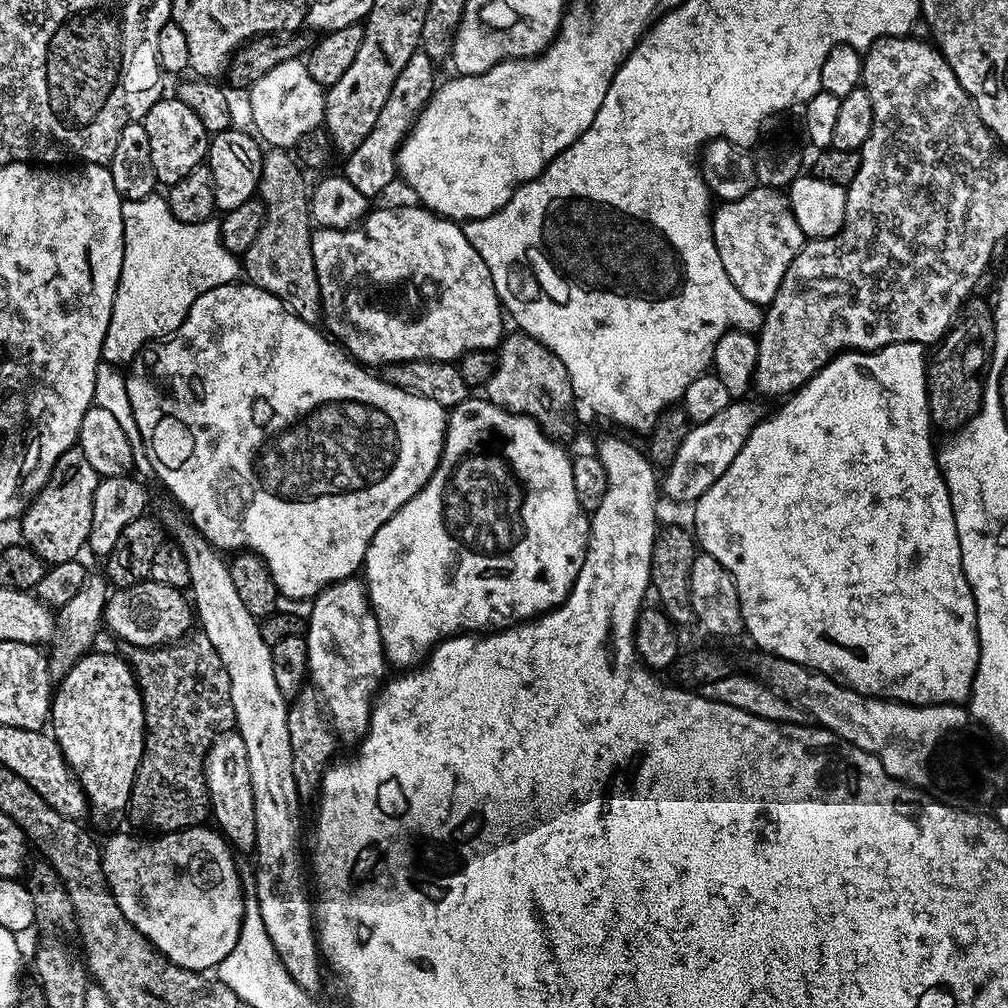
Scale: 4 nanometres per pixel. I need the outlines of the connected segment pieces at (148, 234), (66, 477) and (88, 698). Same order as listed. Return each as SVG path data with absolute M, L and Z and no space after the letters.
M153 194L141 200L125 200L122 206L122 222L124 223L122 274L110 314L110 326L100 351L103 362L97 364L94 374L94 404L95 407L108 411L118 421L118 426L122 426L130 446L136 450L141 447L140 431L138 422L134 422L134 410L130 406L130 394L126 390L128 377L112 364L127 366L145 344L171 336L186 318L190 306L194 306L196 299L206 294L206 290L214 290L214 286L233 283L241 275L242 264L220 241L220 225L215 219L201 224L178 222L178 218L170 214L168 201L163 195Z
M78 446L66 450L66 454L62 454L56 460L54 470L50 474L50 478L45 482L43 490L38 495L32 497L27 508L24 509L24 515L19 517L20 532L23 543L34 550L34 554L38 554L38 558L44 560L45 565L51 566L58 562L70 562L77 559L85 551L88 543L88 534L90 532L90 522L94 514L94 490L98 486L101 477L96 475L94 466L90 466L90 462L86 459L86 454L82 454L82 450Z
M89 651L81 656L78 662L74 662L74 666L70 666L70 670L64 677L58 681L58 687L55 689L52 698L52 707L50 709L50 732L55 736L56 744L62 750L65 762L68 763L72 773L75 774L77 782L84 789L84 799L87 807L92 808L100 816L112 816L115 812L123 813L128 806L128 799L132 793L134 786L134 778L136 771L140 765L140 759L144 753L144 703L142 702L142 693L140 687L136 685L136 675L132 673L132 667L128 665L127 659L123 655L115 656L112 652L96 652Z

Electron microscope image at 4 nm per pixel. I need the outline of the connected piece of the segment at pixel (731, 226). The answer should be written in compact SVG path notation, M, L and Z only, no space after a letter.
M763 186L750 190L746 198L723 201L712 213L712 237L730 282L738 286L742 298L761 306L771 304L790 262L806 243L787 195L781 189Z

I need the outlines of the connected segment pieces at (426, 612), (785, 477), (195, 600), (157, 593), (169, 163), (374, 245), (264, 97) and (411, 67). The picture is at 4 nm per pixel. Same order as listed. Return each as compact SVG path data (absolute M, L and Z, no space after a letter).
M469 398L447 413L444 426L444 445L438 466L426 482L426 486L410 502L406 502L380 527L364 555L362 579L368 589L368 601L378 618L378 630L382 634L382 646L389 665L396 670L411 670L427 657L428 653L450 636L461 634L487 634L501 628L541 616L551 608L557 608L570 594L588 549L589 517L581 511L574 490L573 457L563 443L547 436L529 416L514 414L494 406L487 398Z
M891 344L876 352L849 350L839 353L825 368L818 370L781 404L784 405L773 416L771 413L767 418L761 420L759 426L749 434L746 438L746 446L742 446L742 450L738 450L738 458L734 458L734 462L730 462L730 470L726 470L726 474L722 474L722 478L718 478L718 482L714 482L714 486L710 486L710 490L706 490L706 494L702 494L694 504L694 508L696 508L696 528L694 527L696 543L703 552L718 558L718 562L722 562L722 566L726 566L726 570L734 578L734 586L738 590L738 602L742 606L742 622L746 636L749 636L760 647L761 653L786 658L790 662L798 662L802 666L812 669L813 672L826 674L830 679L836 680L839 684L845 684L847 688L853 688L855 692L860 692L864 696L878 696L882 700L895 700L902 704L963 705L972 694L972 683L980 661L980 639L976 633L976 603L974 602L974 594L970 590L970 582L966 578L962 566L962 550L958 542L958 530L954 522L950 494L943 476L940 475L940 462L934 444L932 448L934 425L932 416L928 412L928 366L925 345Z
M183 519L172 520L166 524L167 531L174 535L175 543L179 544L182 554L186 554L186 562L190 565L190 600L194 605L195 611L198 613L199 627L206 634L206 638L210 638L210 646L214 646L214 650L218 650L218 658L222 658L222 666L226 666L226 674L230 678L230 702L234 706L234 714L236 722L235 731L240 733L242 742L246 742L246 758L250 762L250 782L252 783L252 793L254 794L254 822L256 823L256 846L254 849L254 857L256 856L256 892L254 898L258 902L258 910L262 914L262 922L266 922L266 934L270 934L270 942L274 942L274 950L278 950L278 958L282 958L282 966L286 966L286 970L290 974L290 978L294 978L294 982L298 982L298 986L309 994L316 994L320 988L320 968L322 969L322 957L320 955L320 945L318 943L318 933L316 930L316 918L314 915L314 904L310 899L308 901L308 888L304 885L304 868L306 872L306 864L300 861L300 820L296 817L296 803L302 799L302 793L296 787L294 782L294 766L292 765L292 755L290 754L290 726L288 725L288 705L289 701L285 700L282 690L278 690L277 684L274 682L274 666L272 665L272 650L270 645L262 642L262 634L257 617L250 614L250 610L246 610L246 605L238 598L238 593L234 590L234 582L230 582L230 570L228 569L225 557L217 549L213 548L191 523L185 522Z
M149 578L129 588L116 588L104 607L102 624L118 639L125 640L125 645L133 648L163 648L183 641L193 631L194 608L181 589L162 586Z
M162 98L143 118L143 126L150 138L150 158L154 161L154 174L161 185L176 184L190 170L201 167L208 155L210 133L198 122L194 110L186 102L175 98Z
M423 206L415 207L380 208L377 212L375 209L369 211L368 215L355 228L343 228L342 230L316 228L312 233L312 253L314 254L316 273L318 274L318 286L320 287L323 327L327 329L331 339L343 351L364 366L402 364L405 360L447 360L456 362L467 352L473 352L479 348L485 350L495 349L506 332L502 305L498 294L494 290L490 270L486 270L486 262L482 262L482 254L478 254L478 250L474 250L474 246L466 238L463 227L457 221L438 216L435 212L429 212Z
M303 59L287 60L274 66L274 70L255 80L247 93L248 104L252 107L251 127L255 135L273 149L295 149L300 139L310 134L310 130L323 125L324 93L325 89L310 78L310 70Z
M417 50L402 66L402 74L394 82L394 90L390 90L390 98L386 98L386 106L382 106L382 114L378 114L378 122L374 122L374 130L366 134L366 142L354 150L343 161L342 174L353 186L370 198L376 198L379 192L384 192L398 176L396 167L396 153L400 150L400 143L408 137L412 123L420 116L420 112L428 105L428 99L438 87L436 80L437 65L422 50Z

